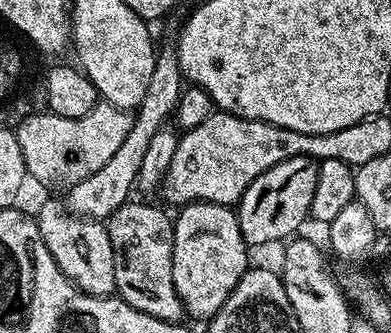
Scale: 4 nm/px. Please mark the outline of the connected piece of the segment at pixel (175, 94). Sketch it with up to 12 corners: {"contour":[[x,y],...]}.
{"contour":[[176,46],[157,51],[133,125],[107,165],[68,188],[72,214],[108,220],[130,202],[151,137],[176,112]]}

